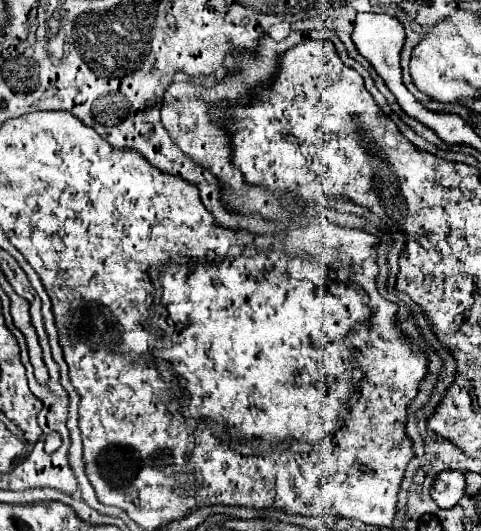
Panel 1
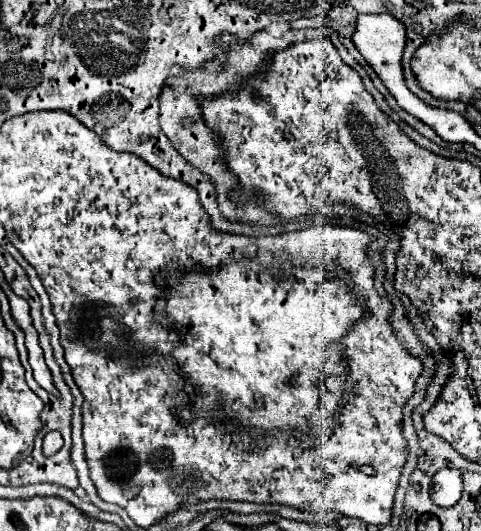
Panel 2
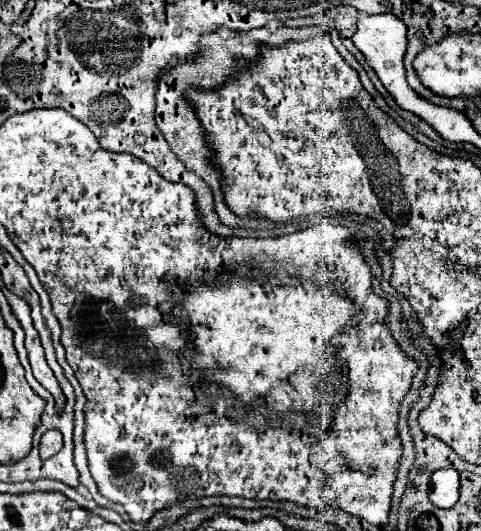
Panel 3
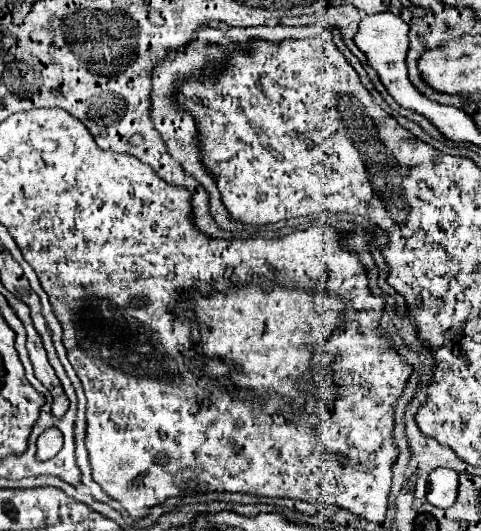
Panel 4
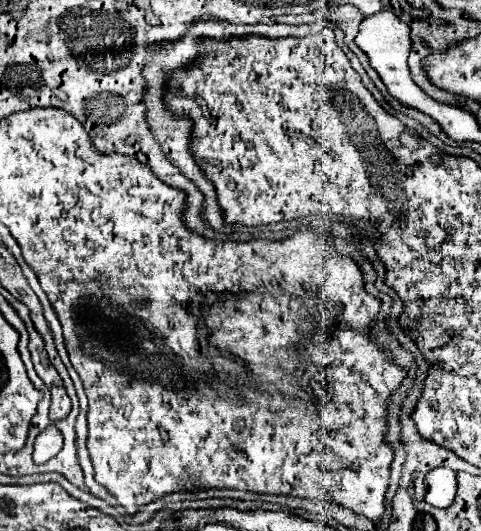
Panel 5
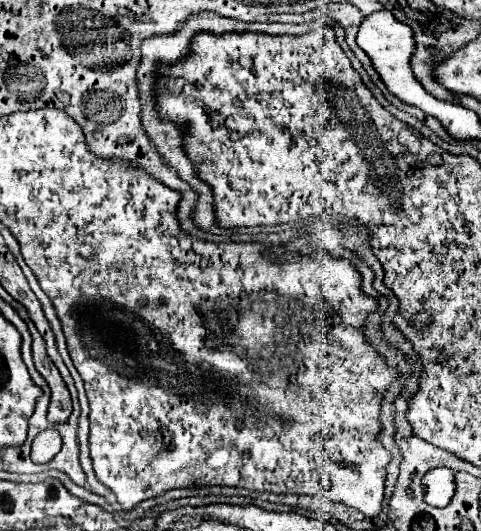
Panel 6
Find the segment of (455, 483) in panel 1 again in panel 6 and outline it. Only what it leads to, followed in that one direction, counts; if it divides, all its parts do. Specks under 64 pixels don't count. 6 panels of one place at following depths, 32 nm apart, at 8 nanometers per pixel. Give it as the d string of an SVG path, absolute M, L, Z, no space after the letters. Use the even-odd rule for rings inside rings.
M432 468L424 476L422 484L424 484L424 492L426 492L424 500L436 508L448 506L454 496L454 490L456 490L454 472L450 468Z

